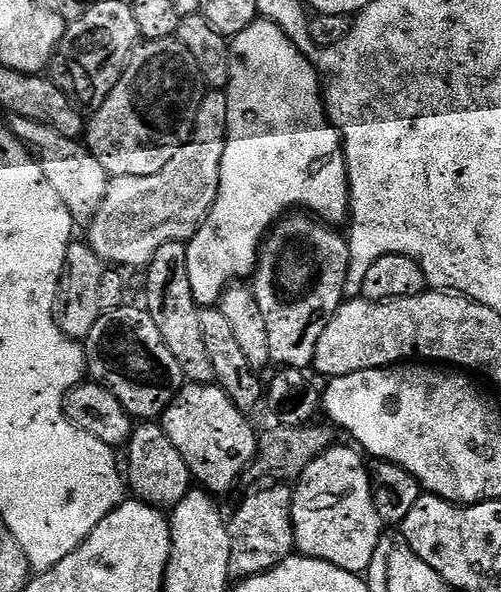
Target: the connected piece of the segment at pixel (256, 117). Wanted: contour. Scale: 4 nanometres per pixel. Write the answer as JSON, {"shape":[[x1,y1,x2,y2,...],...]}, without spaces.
{"shape":[[259,17,252,25,248,25,248,29,233,36,230,43,230,84,224,90,228,101,228,133,224,145,224,157,220,161,220,185,216,193,216,201,206,214,206,220,200,224,197,233,186,243,188,281,192,285,192,293,196,297,199,308,215,306,227,287,235,281,246,281,253,276,254,269,258,265,258,251,262,247,262,240,266,238,267,231,287,213,301,209,303,212,313,213,322,222,331,225,345,224,350,213,350,182,346,176,346,155,342,151,342,137,338,134,338,128,330,122,329,115,326,114,318,70,284,33,284,29,280,29,272,21]]}

